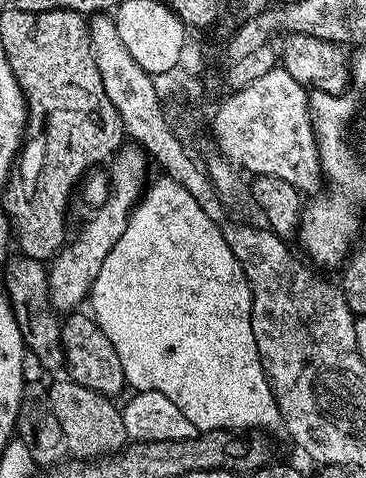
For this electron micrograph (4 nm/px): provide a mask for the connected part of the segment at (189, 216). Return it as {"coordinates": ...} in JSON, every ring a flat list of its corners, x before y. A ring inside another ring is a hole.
{"coordinates":[[158,176,158,179,149,183,139,203,130,213,128,224,124,228,124,236,116,240,112,252,104,256,104,264,100,264,100,272,92,284,88,295,88,310,96,320,100,332,112,340,112,348,116,348,116,356,120,356,120,368,124,368,126,385,131,391,141,392,151,390,160,392,160,396,168,396,188,420,192,420,195,431,229,430,231,432,267,432,266,430,279,429,282,426,282,417,274,399,274,389,262,371,262,361,256,348,256,336,252,336,252,292,250,281,244,276,244,268,240,268,240,260,228,248,228,240,224,240,222,227,219,223,208,220,208,212,192,200,192,192,178,185,175,178]]}

